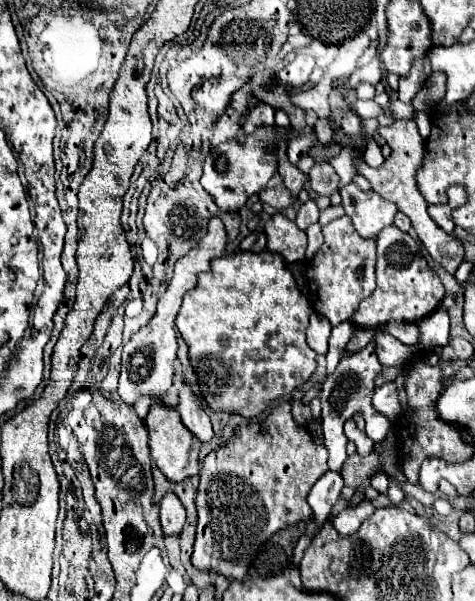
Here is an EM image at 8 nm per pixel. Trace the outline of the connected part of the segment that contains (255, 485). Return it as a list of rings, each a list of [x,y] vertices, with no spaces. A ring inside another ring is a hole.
[[[283,400],[281,404],[277,404],[261,422],[255,422],[255,424],[247,424],[247,426],[241,426],[233,432],[233,436],[225,442],[225,446],[219,446],[217,450],[209,452],[203,460],[203,468],[201,468],[201,480],[199,480],[199,488],[197,488],[197,512],[199,512],[199,524],[197,524],[197,538],[195,538],[195,552],[191,556],[191,562],[193,566],[197,566],[199,570],[215,570],[217,574],[223,574],[227,578],[233,578],[233,580],[245,580],[247,576],[247,568],[257,552],[257,548],[267,540],[271,538],[275,532],[279,532],[281,528],[289,526],[289,524],[297,524],[301,520],[311,520],[311,506],[307,504],[307,494],[311,490],[311,486],[319,480],[323,473],[328,470],[328,452],[324,445],[315,444],[309,436],[309,432],[297,424],[297,420],[293,418],[291,414],[291,402]],[[219,524],[225,524],[225,530],[219,530]]]

